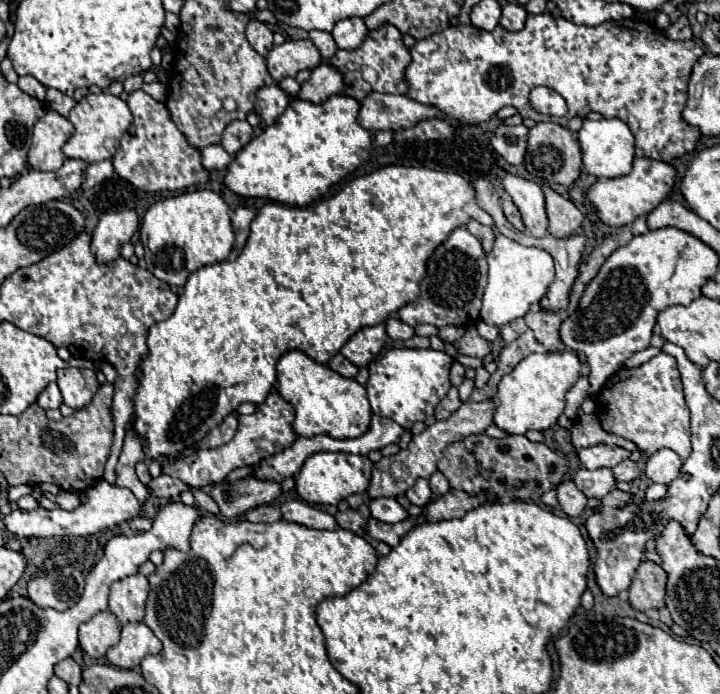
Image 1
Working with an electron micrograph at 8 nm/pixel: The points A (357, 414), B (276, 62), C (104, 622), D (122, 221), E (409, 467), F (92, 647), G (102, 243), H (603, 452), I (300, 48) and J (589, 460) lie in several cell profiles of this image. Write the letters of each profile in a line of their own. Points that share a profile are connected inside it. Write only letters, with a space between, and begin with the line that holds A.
A
B I
C F
D G
E
H J

